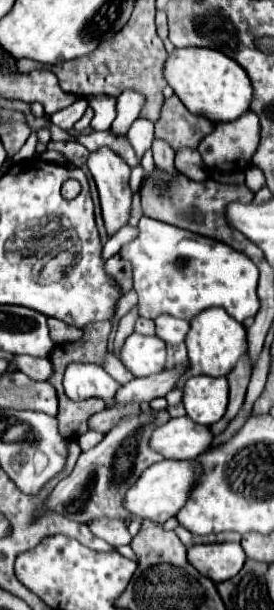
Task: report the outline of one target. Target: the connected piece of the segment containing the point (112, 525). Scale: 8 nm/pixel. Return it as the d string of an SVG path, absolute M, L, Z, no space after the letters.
M100 519L98 523L88 523L92 535L104 539L112 547L130 545L132 535L128 533L128 525L122 519Z

